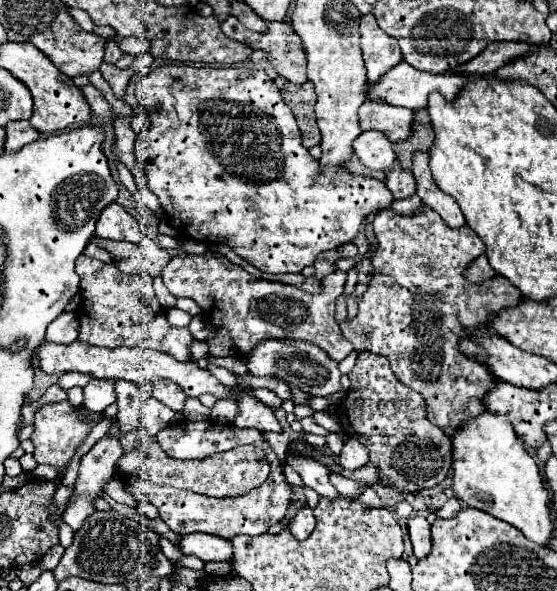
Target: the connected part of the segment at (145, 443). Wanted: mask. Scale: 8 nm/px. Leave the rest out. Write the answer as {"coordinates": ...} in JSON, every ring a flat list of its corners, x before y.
{"coordinates":[[113,418,111,428,109,428,107,434,111,434,113,438,117,438,121,442,125,454,133,452,133,450,139,450,139,446,147,452,147,458,145,458,145,462,141,464,141,468,137,472,133,472,133,474,117,472,115,474,115,478,125,486,129,486,133,482,133,478,135,480,139,478,143,482,151,482,153,486,175,486,175,488,183,488,183,490,189,490,189,492,199,492,199,494,205,494,205,496,225,498,225,496,243,496,247,492,251,492,253,488,261,486,269,476,269,462,265,460,265,452,257,446,237,446,233,450,219,452,219,454,207,456,203,460,175,460,175,458,169,458,165,454,165,450,159,446,155,436,143,440,143,438,139,438,139,430,123,434,119,430,117,418]]}

